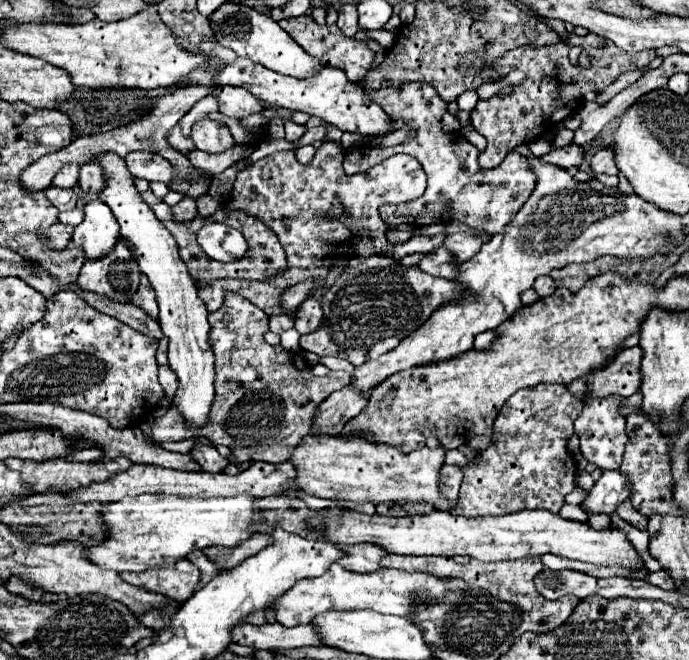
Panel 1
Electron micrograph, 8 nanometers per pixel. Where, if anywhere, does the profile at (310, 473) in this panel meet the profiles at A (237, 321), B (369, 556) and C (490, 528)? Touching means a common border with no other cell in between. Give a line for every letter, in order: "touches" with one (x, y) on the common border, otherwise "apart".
A: touches (296, 444)
B: apart
C: touches (442, 511)

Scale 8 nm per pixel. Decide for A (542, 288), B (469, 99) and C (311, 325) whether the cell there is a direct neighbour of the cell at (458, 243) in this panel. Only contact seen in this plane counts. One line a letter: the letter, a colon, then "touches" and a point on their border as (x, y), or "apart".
A: apart
B: apart
C: apart

